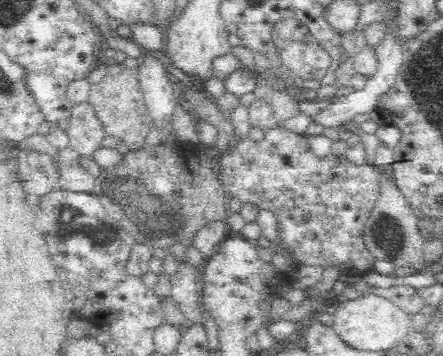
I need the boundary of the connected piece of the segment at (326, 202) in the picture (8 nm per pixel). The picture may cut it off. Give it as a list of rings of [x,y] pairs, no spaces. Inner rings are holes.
[[[282,125],[276,127],[274,130],[266,133],[265,138],[261,142],[249,141],[244,144],[240,144],[238,149],[232,153],[232,155],[219,155],[219,161],[217,162],[217,170],[219,173],[219,179],[223,183],[223,187],[226,189],[226,193],[229,198],[238,199],[242,205],[252,205],[257,207],[259,210],[264,209],[264,211],[270,211],[274,217],[276,217],[277,223],[277,235],[284,245],[288,245],[289,249],[294,253],[296,259],[299,260],[300,265],[308,266],[320,266],[324,269],[328,267],[333,267],[337,269],[341,275],[344,277],[360,277],[363,278],[367,276],[372,271],[375,271],[374,265],[376,265],[376,258],[372,255],[372,252],[366,246],[364,239],[365,223],[379,198],[377,179],[375,178],[375,168],[370,163],[365,163],[363,165],[353,164],[348,162],[345,156],[335,156],[330,155],[328,157],[320,158],[316,157],[309,147],[309,141],[306,137],[302,135],[297,135],[292,133],[287,129],[283,128]]]

